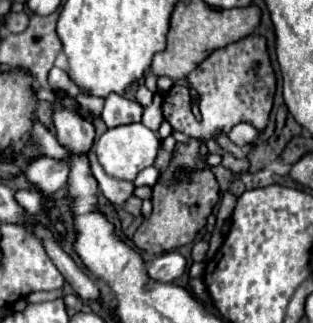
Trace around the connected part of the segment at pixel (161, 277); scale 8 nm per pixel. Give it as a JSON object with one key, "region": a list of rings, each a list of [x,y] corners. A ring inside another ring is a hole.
{"region":[[[179,252],[161,254],[149,264],[147,272],[157,282],[173,282],[185,272],[185,258]]]}

